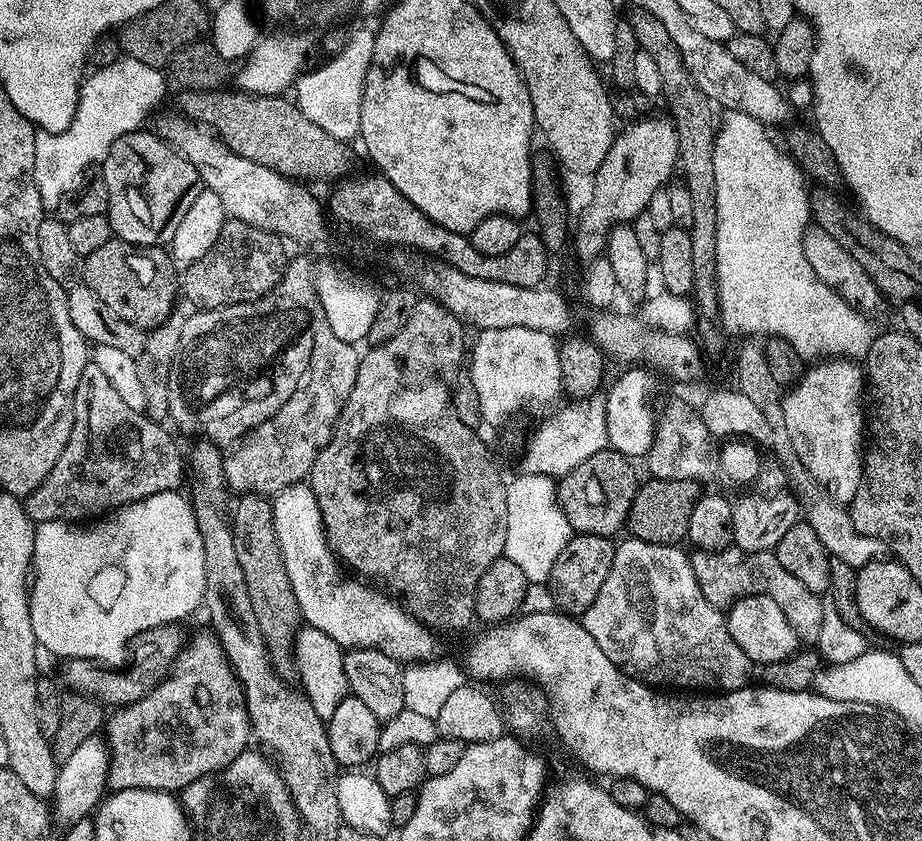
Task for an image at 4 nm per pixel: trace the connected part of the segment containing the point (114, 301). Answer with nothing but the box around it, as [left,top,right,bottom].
[82,238,178,330]

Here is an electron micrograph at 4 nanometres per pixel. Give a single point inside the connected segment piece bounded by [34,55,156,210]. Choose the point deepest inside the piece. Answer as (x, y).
(115, 100)

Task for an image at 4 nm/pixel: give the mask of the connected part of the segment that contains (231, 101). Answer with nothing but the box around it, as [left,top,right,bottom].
[179,89,352,182]

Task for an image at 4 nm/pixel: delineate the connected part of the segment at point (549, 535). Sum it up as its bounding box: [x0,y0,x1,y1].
[504,475,574,585]

